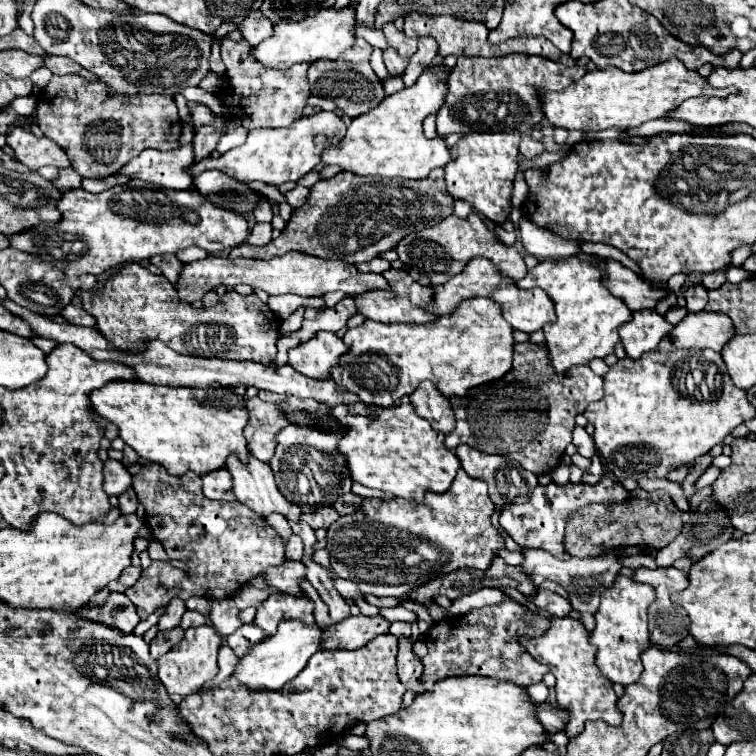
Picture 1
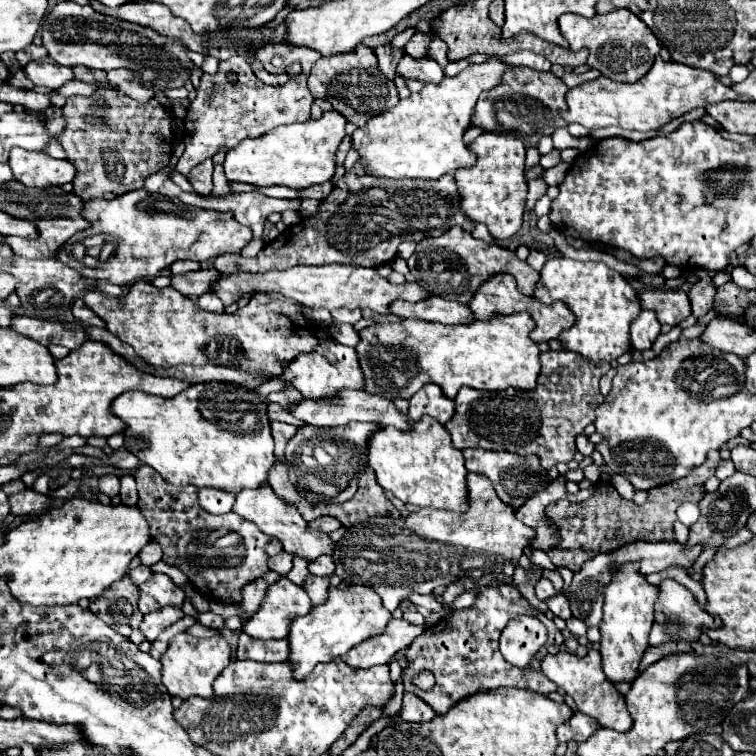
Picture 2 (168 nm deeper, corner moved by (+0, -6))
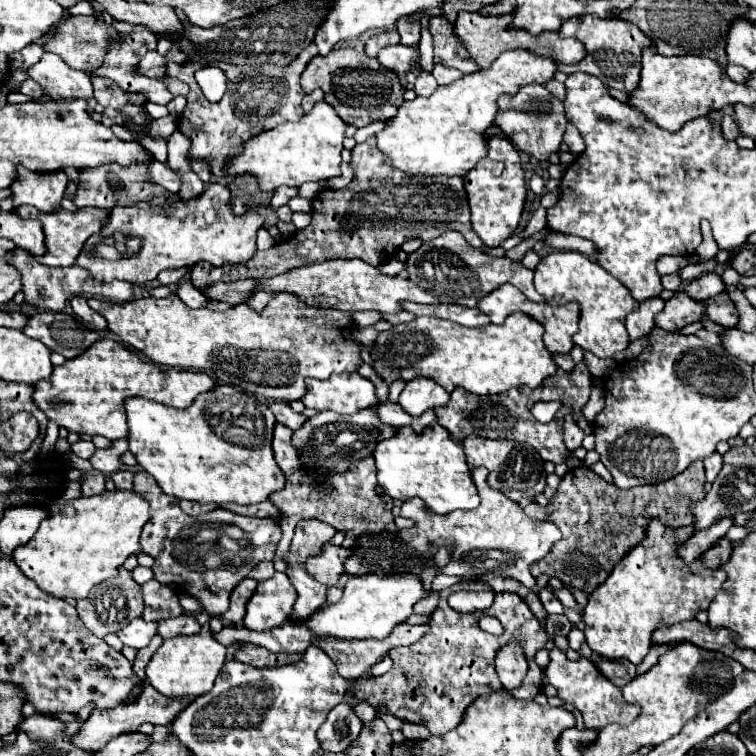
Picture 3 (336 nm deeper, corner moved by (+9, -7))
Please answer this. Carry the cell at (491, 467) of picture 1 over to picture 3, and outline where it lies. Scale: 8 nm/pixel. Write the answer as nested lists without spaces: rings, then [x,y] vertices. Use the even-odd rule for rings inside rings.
[[[467,436],[463,440],[467,464],[471,468],[485,466],[489,470],[489,484],[495,490],[501,490],[505,496],[509,496],[515,502],[521,502],[525,496],[537,496],[545,490],[545,462],[541,460],[539,454],[535,454],[535,448],[529,444],[517,444],[511,440],[489,440],[483,436]]]

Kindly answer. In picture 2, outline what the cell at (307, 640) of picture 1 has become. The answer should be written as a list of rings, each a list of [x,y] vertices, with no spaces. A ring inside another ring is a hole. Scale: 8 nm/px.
[[[350,585],[346,591],[330,587],[328,599],[320,603],[320,607],[312,607],[308,615],[298,615],[290,623],[290,633],[286,637],[290,643],[290,655],[286,661],[292,667],[294,679],[304,679],[316,667],[316,663],[334,661],[370,635],[382,633],[390,619],[392,613],[382,607],[382,601],[372,587]]]

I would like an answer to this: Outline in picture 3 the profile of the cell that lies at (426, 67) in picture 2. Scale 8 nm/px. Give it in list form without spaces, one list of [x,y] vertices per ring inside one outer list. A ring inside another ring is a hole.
[[[421,72],[415,80],[415,92],[417,96],[431,96],[431,92],[435,92],[435,88],[439,88],[437,80],[433,78],[433,74]]]

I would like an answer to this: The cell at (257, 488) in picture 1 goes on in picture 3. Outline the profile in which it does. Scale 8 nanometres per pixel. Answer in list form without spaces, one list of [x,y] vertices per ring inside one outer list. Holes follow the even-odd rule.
[[[325,544],[319,556],[307,560],[307,572],[325,586],[337,586],[341,574],[345,574],[345,560],[353,552],[345,550],[343,546]]]

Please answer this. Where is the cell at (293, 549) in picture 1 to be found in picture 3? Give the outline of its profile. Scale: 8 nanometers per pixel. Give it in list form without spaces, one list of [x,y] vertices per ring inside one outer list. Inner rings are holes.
[[[259,562],[259,564],[247,574],[247,578],[261,582],[261,580],[271,578],[273,574],[275,574],[275,570],[273,570],[273,562]]]

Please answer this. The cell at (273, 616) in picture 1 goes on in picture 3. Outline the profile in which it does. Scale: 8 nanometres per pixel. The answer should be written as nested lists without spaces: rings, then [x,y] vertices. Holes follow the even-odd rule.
[[[275,572],[271,578],[257,584],[253,596],[247,602],[245,628],[249,630],[271,630],[289,620],[289,612],[295,602],[295,588],[287,574]]]

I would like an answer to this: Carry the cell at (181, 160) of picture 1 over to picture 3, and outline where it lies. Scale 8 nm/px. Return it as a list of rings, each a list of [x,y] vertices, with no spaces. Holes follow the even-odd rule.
[[[309,44],[285,68],[271,66],[271,64],[263,64],[263,66],[223,64],[221,68],[227,76],[227,92],[221,98],[221,102],[217,102],[217,104],[211,104],[199,90],[199,84],[193,78],[195,70],[197,70],[197,66],[193,62],[189,62],[185,66],[169,64],[167,74],[179,78],[181,82],[189,84],[189,88],[191,88],[187,94],[187,106],[183,112],[185,120],[179,120],[179,130],[191,138],[191,158],[193,160],[205,158],[211,166],[213,176],[227,178],[227,174],[223,172],[225,164],[243,150],[243,144],[249,138],[253,138],[261,132],[267,132],[281,122],[297,122],[305,114],[301,108],[301,100],[303,100],[305,92],[299,84],[299,76],[305,70],[305,66],[309,64],[309,60],[317,54],[319,52],[317,52],[315,44]]]

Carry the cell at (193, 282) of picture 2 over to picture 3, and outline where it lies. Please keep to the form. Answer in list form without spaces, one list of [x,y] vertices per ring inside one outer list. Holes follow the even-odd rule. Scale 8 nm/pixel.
[[[241,280],[241,282],[231,282],[231,284],[213,284],[207,292],[203,292],[207,298],[217,298],[221,302],[227,302],[231,306],[245,302],[245,298],[253,292],[255,280]]]

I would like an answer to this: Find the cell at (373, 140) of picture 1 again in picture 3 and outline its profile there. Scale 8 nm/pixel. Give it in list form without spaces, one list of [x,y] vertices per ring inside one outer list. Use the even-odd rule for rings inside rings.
[[[529,50],[503,52],[489,70],[465,74],[453,84],[439,86],[431,98],[403,102],[387,128],[377,134],[377,146],[393,162],[393,168],[405,174],[443,174],[465,176],[487,154],[487,128],[495,126],[499,94],[515,94],[527,84],[547,84],[557,72],[555,58],[537,56]]]

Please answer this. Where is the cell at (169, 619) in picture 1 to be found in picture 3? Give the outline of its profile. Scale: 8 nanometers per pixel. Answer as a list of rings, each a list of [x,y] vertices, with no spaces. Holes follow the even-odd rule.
[[[143,618],[131,620],[125,628],[121,628],[117,632],[119,640],[125,646],[131,646],[131,648],[137,648],[137,650],[145,648],[155,634],[157,634],[157,622],[145,622]]]

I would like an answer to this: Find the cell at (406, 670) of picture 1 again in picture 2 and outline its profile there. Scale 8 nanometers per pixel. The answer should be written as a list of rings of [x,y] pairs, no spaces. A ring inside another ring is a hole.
[[[404,693],[404,701],[402,701],[400,715],[402,715],[404,721],[420,723],[420,721],[430,721],[436,713],[432,711],[432,707],[428,707],[428,703],[424,703],[422,699],[418,699],[416,695]]]

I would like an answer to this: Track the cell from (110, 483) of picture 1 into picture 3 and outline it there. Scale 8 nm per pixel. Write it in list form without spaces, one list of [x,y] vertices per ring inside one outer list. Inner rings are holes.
[[[91,472],[83,476],[83,484],[81,484],[81,496],[89,498],[95,494],[101,494],[105,490],[105,476],[101,472]]]

